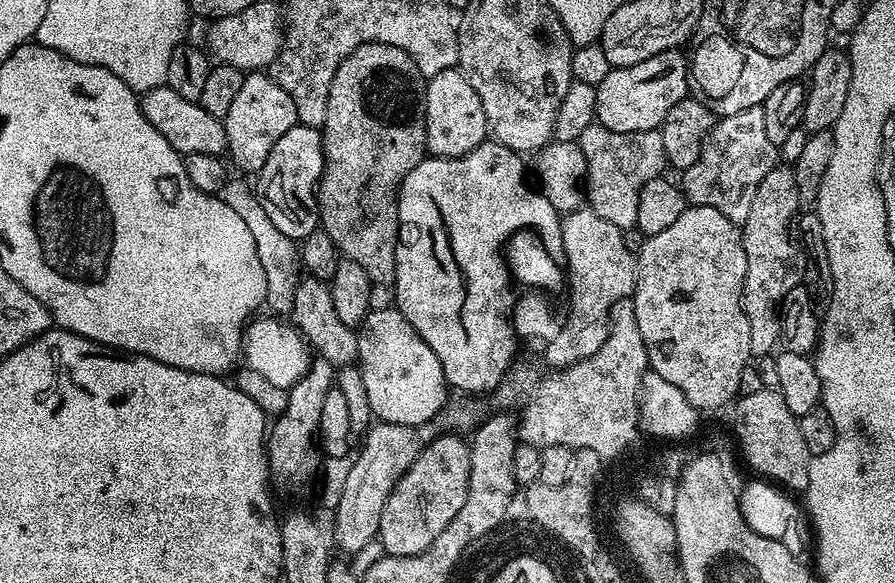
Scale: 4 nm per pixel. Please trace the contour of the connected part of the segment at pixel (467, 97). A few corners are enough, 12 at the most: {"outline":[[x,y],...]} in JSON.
{"outline":[[459,67],[424,89],[426,148],[458,158],[489,139]]}

